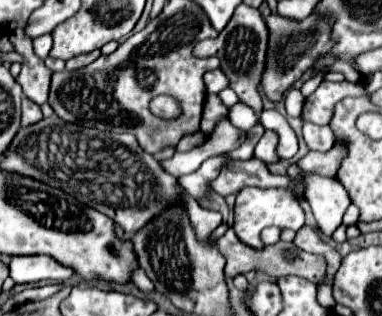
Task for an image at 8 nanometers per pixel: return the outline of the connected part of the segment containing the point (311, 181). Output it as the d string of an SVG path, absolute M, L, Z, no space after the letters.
M290 166L288 176L302 184L304 198L312 208L320 232L324 236L330 236L336 226L342 224L342 216L350 206L350 198L344 186L336 178L304 174L298 166Z

